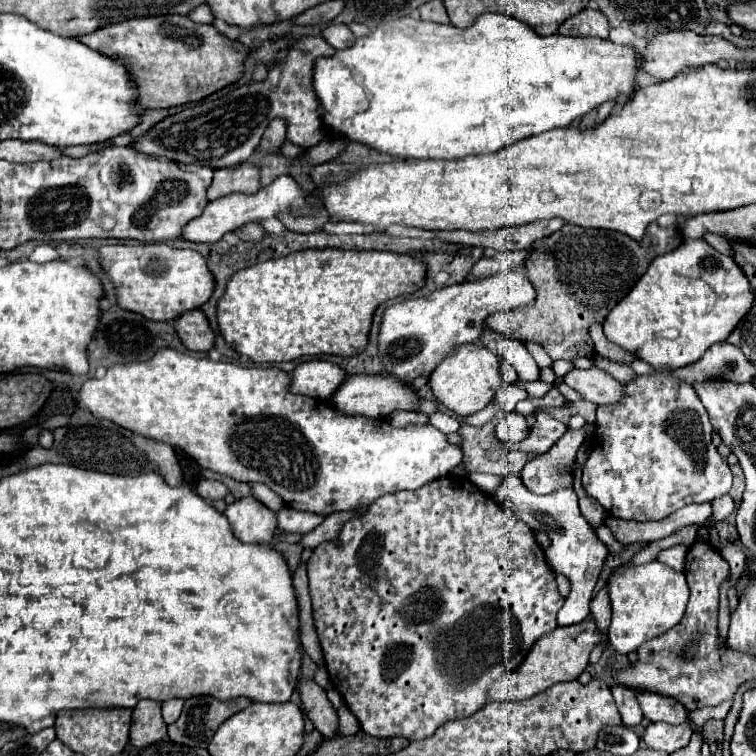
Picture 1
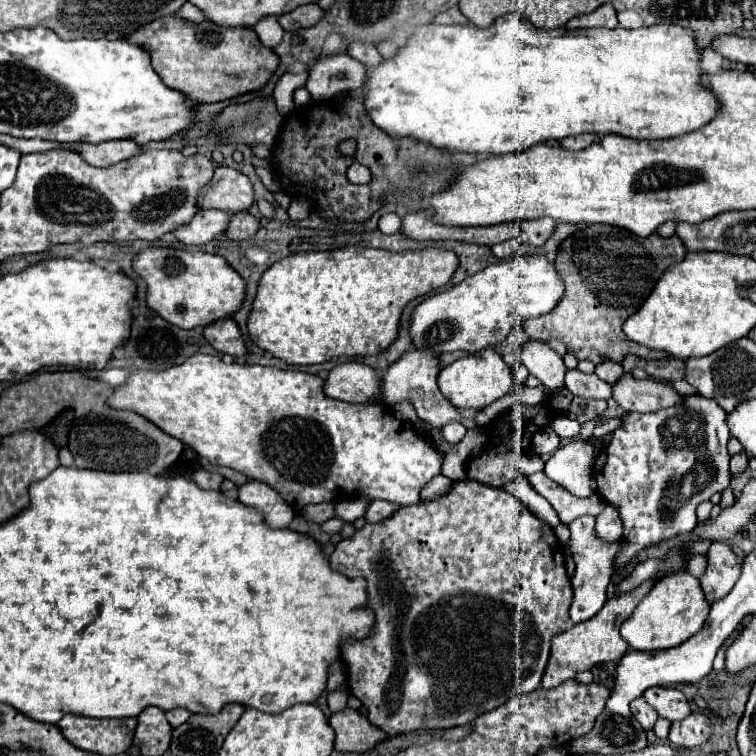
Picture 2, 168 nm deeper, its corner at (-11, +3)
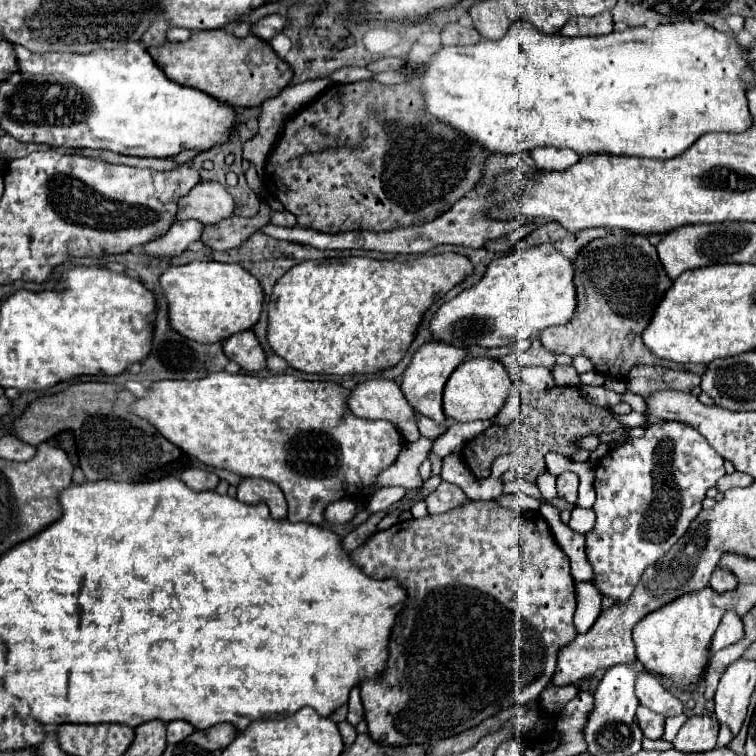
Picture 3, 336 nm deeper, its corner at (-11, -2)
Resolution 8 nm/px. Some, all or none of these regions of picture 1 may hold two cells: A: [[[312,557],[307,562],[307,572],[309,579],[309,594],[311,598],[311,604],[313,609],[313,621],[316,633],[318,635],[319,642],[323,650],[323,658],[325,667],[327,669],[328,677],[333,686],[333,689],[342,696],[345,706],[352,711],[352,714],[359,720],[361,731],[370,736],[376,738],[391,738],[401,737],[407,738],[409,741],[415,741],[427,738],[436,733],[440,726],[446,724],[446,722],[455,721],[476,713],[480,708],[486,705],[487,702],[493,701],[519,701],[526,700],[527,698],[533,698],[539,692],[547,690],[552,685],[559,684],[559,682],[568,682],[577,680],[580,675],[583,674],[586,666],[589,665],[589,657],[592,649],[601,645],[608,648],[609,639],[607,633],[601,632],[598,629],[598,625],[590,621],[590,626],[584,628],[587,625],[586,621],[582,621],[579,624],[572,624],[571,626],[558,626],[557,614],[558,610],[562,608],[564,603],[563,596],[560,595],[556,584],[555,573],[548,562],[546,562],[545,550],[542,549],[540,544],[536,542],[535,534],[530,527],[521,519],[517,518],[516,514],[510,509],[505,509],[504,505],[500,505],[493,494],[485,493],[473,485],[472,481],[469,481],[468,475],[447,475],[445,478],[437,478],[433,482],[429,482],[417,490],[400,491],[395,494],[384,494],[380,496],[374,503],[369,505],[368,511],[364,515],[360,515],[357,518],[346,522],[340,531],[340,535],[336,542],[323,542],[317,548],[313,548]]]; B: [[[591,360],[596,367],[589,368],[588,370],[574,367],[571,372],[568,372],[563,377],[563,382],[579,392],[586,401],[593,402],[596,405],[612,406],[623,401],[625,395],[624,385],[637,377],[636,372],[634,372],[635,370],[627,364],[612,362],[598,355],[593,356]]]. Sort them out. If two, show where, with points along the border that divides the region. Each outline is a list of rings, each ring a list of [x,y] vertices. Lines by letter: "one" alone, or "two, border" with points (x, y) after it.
A: two, border (558, 626), (544, 633), (531, 646), (520, 665), (506, 673), (489, 690), (487, 701)
B: two, border (596, 367), (604, 369), (623, 385)

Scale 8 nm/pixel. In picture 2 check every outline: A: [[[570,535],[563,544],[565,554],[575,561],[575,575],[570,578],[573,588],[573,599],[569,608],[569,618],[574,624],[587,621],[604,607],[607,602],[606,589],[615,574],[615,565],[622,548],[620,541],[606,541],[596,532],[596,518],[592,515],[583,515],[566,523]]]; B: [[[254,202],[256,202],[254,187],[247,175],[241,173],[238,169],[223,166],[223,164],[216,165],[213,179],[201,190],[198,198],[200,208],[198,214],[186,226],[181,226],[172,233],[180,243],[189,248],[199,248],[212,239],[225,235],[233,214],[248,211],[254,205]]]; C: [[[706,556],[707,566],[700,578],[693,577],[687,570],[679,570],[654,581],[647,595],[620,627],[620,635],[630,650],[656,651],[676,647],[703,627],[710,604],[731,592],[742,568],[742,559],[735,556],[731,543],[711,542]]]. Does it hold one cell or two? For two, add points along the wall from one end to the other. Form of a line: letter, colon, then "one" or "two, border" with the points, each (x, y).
A: one
B: two, border (200, 209), (220, 208), (232, 214)
C: two, border (698, 578), (697, 580), (704, 598), (710, 603)

